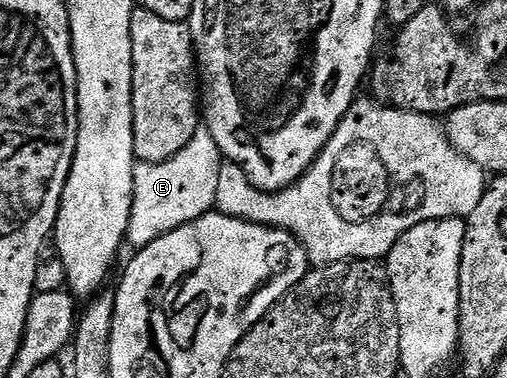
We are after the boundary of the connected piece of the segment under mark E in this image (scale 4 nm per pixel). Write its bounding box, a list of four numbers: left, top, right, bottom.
[126,129,223,249]

